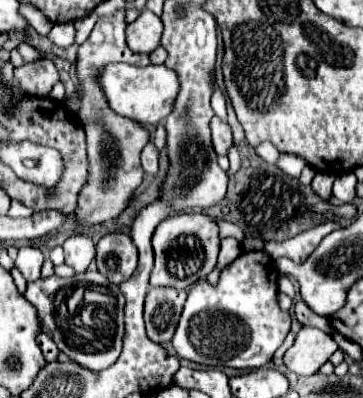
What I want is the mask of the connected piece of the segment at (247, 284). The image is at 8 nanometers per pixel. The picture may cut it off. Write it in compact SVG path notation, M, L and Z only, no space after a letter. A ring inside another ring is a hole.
M264 250L242 252L230 266L220 272L218 284L212 286L206 280L188 288L184 312L171 343L180 358L206 364L206 366L230 366L230 368L262 368L284 342L290 330L290 312L278 306L278 270Z

